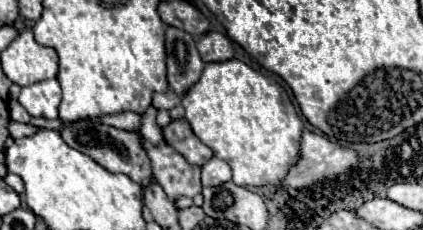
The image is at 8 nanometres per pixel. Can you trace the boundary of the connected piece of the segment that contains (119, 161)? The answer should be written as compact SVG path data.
M78 121L78 123L62 127L60 135L70 147L92 157L96 163L100 163L110 173L124 173L132 181L136 181L140 187L148 187L154 181L150 159L146 155L146 149L142 147L140 133L136 131L124 131L124 129L116 129L116 127L108 127L108 125L100 125L92 121Z

